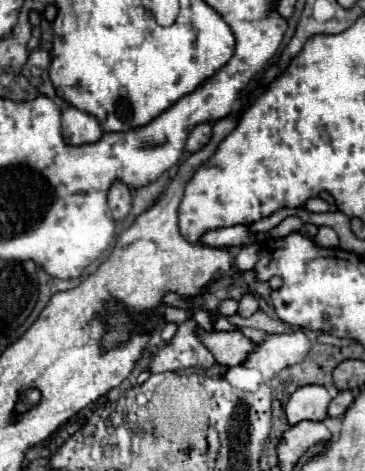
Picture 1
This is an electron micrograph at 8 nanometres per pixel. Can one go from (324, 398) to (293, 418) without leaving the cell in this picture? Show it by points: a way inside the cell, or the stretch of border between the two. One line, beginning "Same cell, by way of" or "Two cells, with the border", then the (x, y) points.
Same cell, by way of (295, 408)

